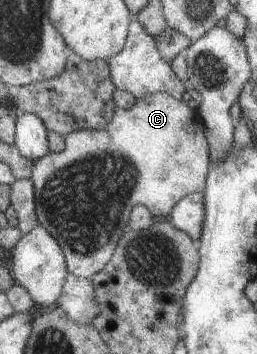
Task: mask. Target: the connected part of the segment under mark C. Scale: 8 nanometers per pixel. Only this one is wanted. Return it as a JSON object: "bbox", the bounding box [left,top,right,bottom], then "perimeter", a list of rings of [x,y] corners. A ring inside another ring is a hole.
{"bbox":[30,93,211,280],"perimeter":[[[167,93],[149,94],[137,99],[134,106],[129,109],[116,108],[111,122],[107,124],[104,130],[83,129],[67,134],[64,137],[65,150],[63,152],[51,153],[34,162],[30,180],[31,183],[35,184],[36,216],[39,220],[39,225],[43,226],[53,238],[58,240],[60,247],[63,248],[64,258],[67,260],[68,273],[90,280],[97,272],[100,272],[107,266],[109,260],[113,257],[119,238],[123,234],[121,224],[125,224],[129,220],[129,212],[131,212],[133,206],[137,206],[137,204],[145,206],[156,220],[156,218],[162,218],[161,216],[169,216],[173,206],[179,200],[185,198],[185,196],[192,193],[203,193],[206,179],[209,175],[209,166],[211,165],[211,150],[209,149],[205,130],[200,116],[193,109],[189,108],[187,102],[173,98],[172,95]]]}

